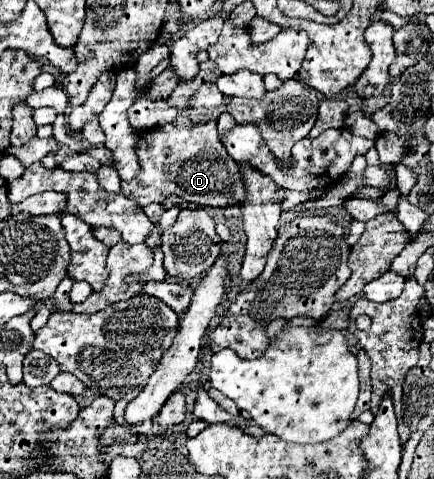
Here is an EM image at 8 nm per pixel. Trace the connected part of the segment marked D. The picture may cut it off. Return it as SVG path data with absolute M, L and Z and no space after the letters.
M179 114L165 126L159 124L153 130L143 130L139 132L137 156L141 174L133 182L121 182L121 190L123 196L141 208L151 202L161 204L169 196L177 196L175 202L181 206L229 206L241 202L241 194L245 192L241 174L237 174L237 162L225 154L219 142L215 120L193 124L185 114Z

